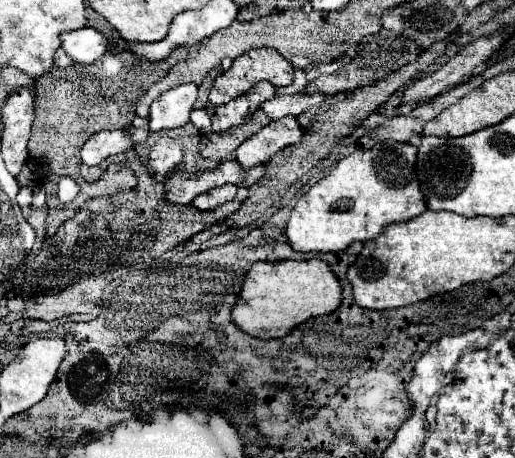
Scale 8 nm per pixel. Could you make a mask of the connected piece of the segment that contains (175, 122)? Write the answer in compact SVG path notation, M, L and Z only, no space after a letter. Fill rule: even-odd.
M191 83L177 85L165 91L153 105L149 113L149 129L175 129L183 127L189 121L189 113L193 111L197 99L197 87Z

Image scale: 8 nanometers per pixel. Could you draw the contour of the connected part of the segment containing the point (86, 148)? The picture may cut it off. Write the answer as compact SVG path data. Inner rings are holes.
M99 131L81 149L85 165L99 165L107 157L131 149L135 143L127 131Z

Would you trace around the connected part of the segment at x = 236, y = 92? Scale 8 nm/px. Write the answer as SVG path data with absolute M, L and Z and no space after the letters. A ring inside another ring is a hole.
M253 49L233 61L229 71L217 75L211 89L211 103L221 105L247 93L257 81L271 81L277 87L293 83L293 65L275 49Z

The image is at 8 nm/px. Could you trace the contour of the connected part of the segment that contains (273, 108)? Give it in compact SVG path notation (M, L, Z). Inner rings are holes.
M275 95L273 99L265 101L261 105L261 109L265 111L265 115L269 115L271 119L281 119L287 115L301 115L303 111L307 111L309 107L317 105L323 101L323 95Z

